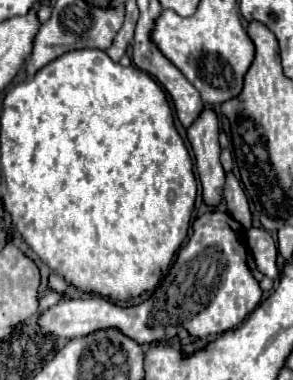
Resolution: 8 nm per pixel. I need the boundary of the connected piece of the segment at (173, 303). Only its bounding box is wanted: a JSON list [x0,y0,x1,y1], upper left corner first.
[40,209,262,345]

